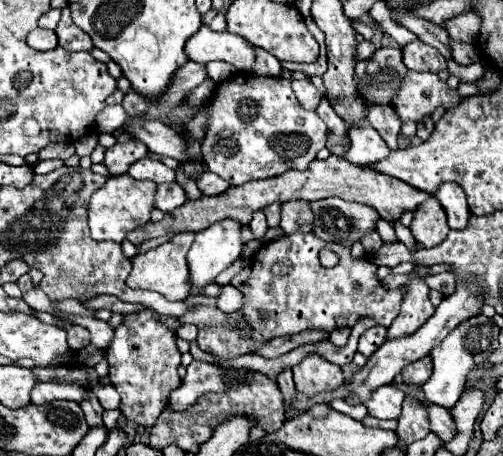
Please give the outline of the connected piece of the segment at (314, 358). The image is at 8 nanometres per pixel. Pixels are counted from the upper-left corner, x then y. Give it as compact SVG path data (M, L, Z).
M308 355L302 363L294 365L292 371L294 371L296 389L306 397L314 397L316 393L334 391L346 383L342 369L334 363L324 361L318 355Z

